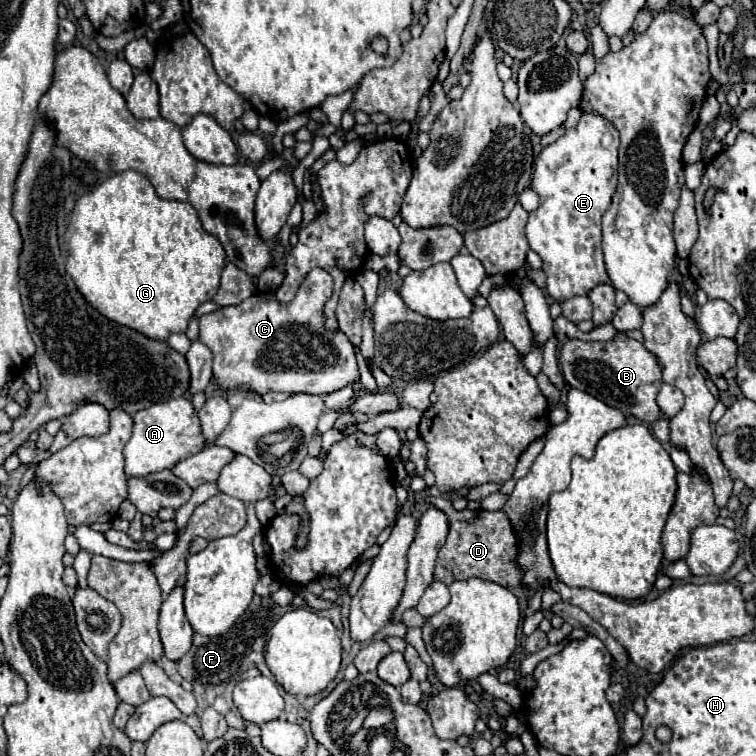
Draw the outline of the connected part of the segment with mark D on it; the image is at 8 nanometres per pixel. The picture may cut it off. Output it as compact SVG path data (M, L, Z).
M426 497L426 503L438 511L442 511L448 517L448 537L444 547L438 551L436 571L434 577L444 581L446 585L458 581L458 579L470 579L480 577L484 581L494 581L504 587L520 587L522 585L522 571L516 567L514 557L518 553L516 547L516 535L512 531L512 525L508 517L502 511L484 511L484 509L464 509L456 511L452 509L452 501L444 497Z

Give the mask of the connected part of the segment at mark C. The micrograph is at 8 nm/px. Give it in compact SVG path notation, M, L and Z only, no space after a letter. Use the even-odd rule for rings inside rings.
M312 269L302 281L296 297L284 305L278 303L272 293L256 293L242 301L240 305L220 307L214 313L200 317L200 341L214 355L214 377L212 381L222 389L246 389L258 395L268 391L288 391L288 393L310 393L326 395L338 391L354 381L358 381L356 355L352 343L342 331L328 331L324 327L322 307L332 295L332 277L324 269Z

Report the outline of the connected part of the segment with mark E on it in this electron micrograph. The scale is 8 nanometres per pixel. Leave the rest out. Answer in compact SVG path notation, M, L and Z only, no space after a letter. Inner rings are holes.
M584 113L574 129L542 149L534 163L532 189L540 195L540 207L530 213L526 239L542 259L546 293L562 303L576 295L588 295L594 285L610 283L602 259L602 215L616 191L620 137L612 123L596 113Z

